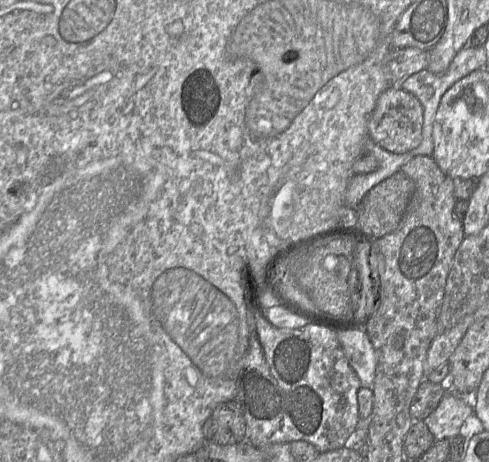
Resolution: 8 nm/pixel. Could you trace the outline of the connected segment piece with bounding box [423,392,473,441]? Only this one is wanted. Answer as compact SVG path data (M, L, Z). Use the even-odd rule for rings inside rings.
M445 392L437 408L425 419L424 424L435 441L450 439L460 433L473 408L459 394Z

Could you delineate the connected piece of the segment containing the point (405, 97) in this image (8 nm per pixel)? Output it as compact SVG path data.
M393 84L377 99L376 106L368 121L368 135L374 144L394 154L405 154L421 143L423 108L411 93Z

